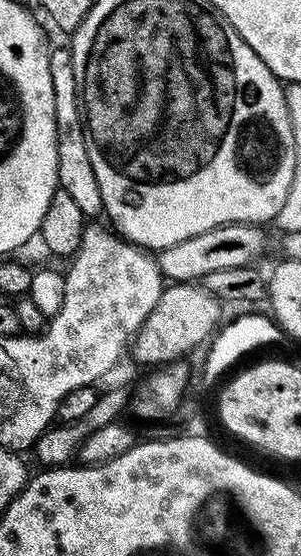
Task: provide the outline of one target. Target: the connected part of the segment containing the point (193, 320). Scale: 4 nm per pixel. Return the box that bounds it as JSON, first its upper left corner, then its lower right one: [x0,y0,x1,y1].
[128,283,223,367]

